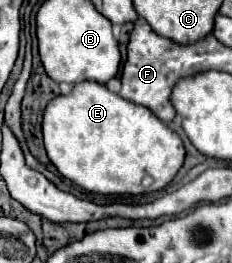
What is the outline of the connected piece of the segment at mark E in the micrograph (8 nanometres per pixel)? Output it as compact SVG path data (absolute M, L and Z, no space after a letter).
M85 80L75 86L69 96L57 96L49 102L43 116L43 138L49 160L55 168L73 184L95 194L149 194L163 190L181 170L185 162L185 148L181 138L153 116L145 106L137 106L129 100L107 90L107 86Z

